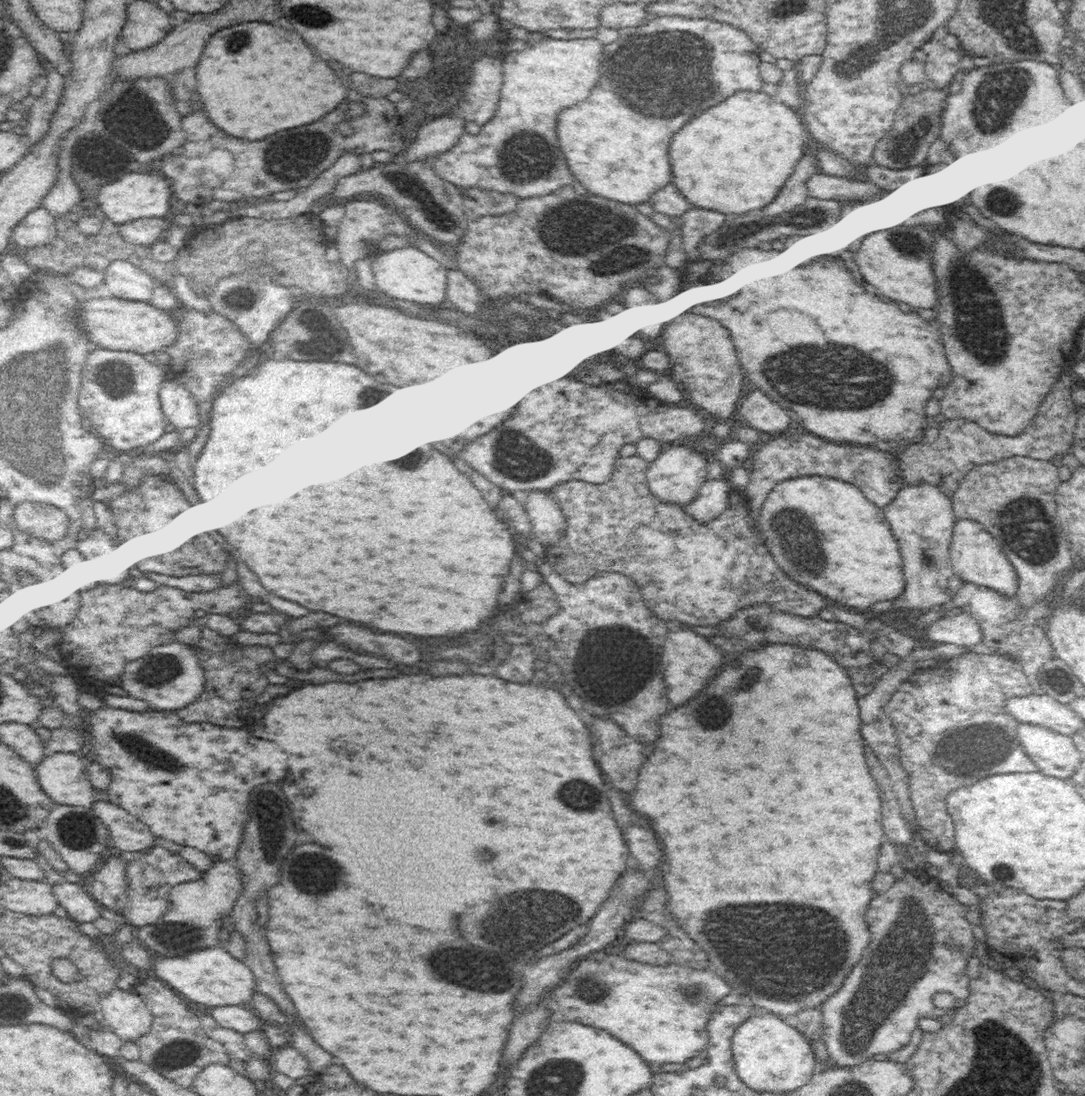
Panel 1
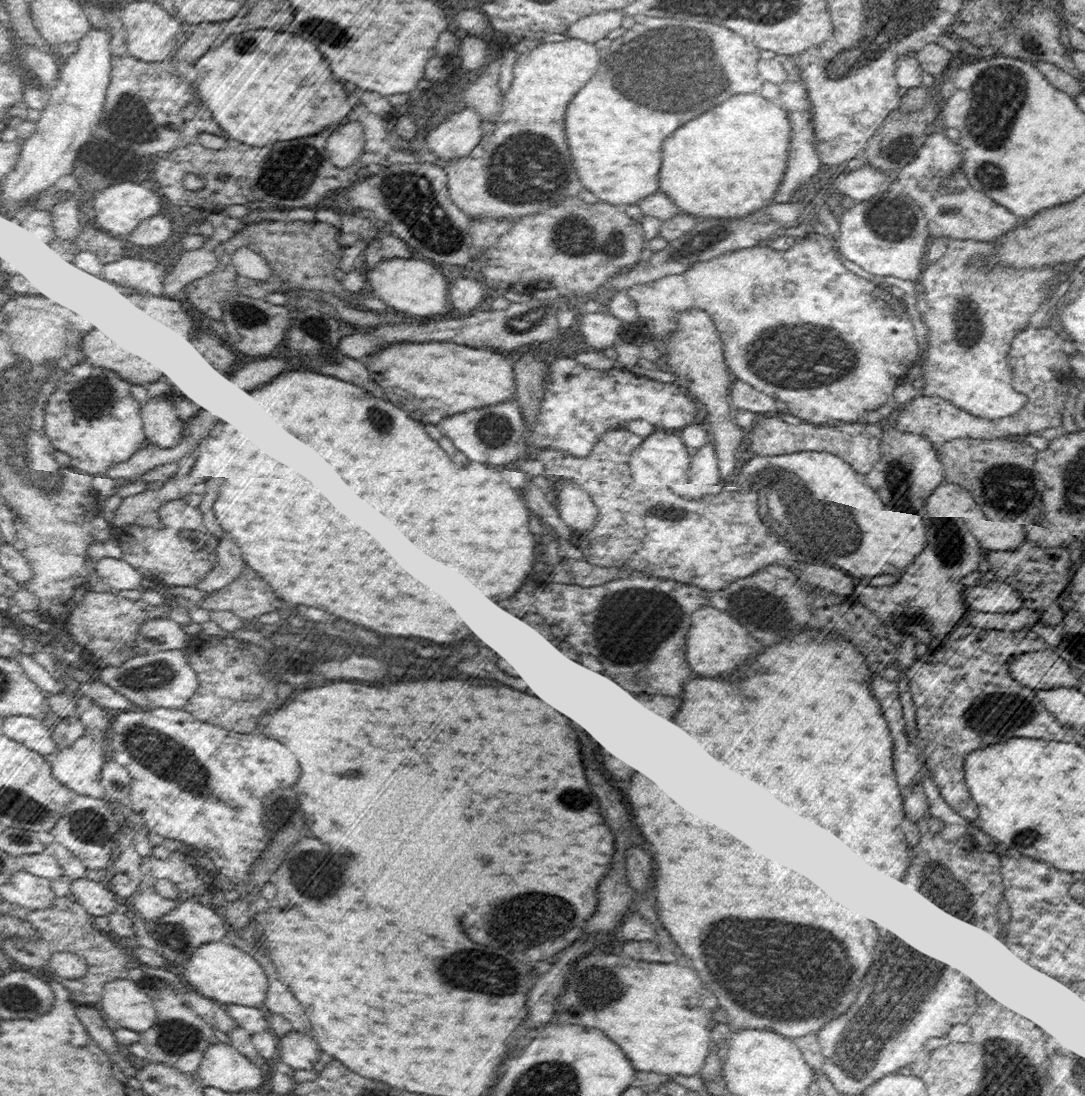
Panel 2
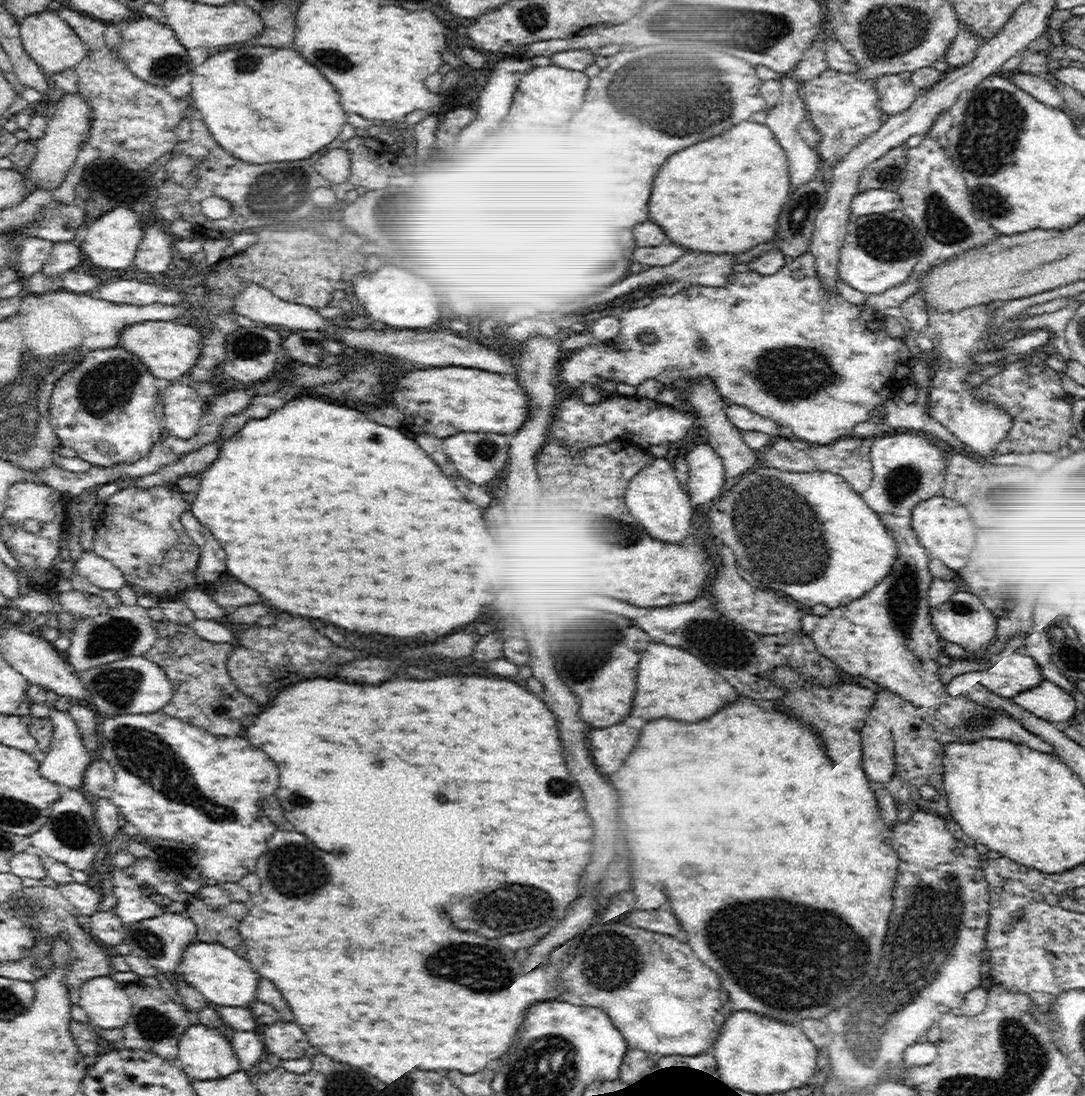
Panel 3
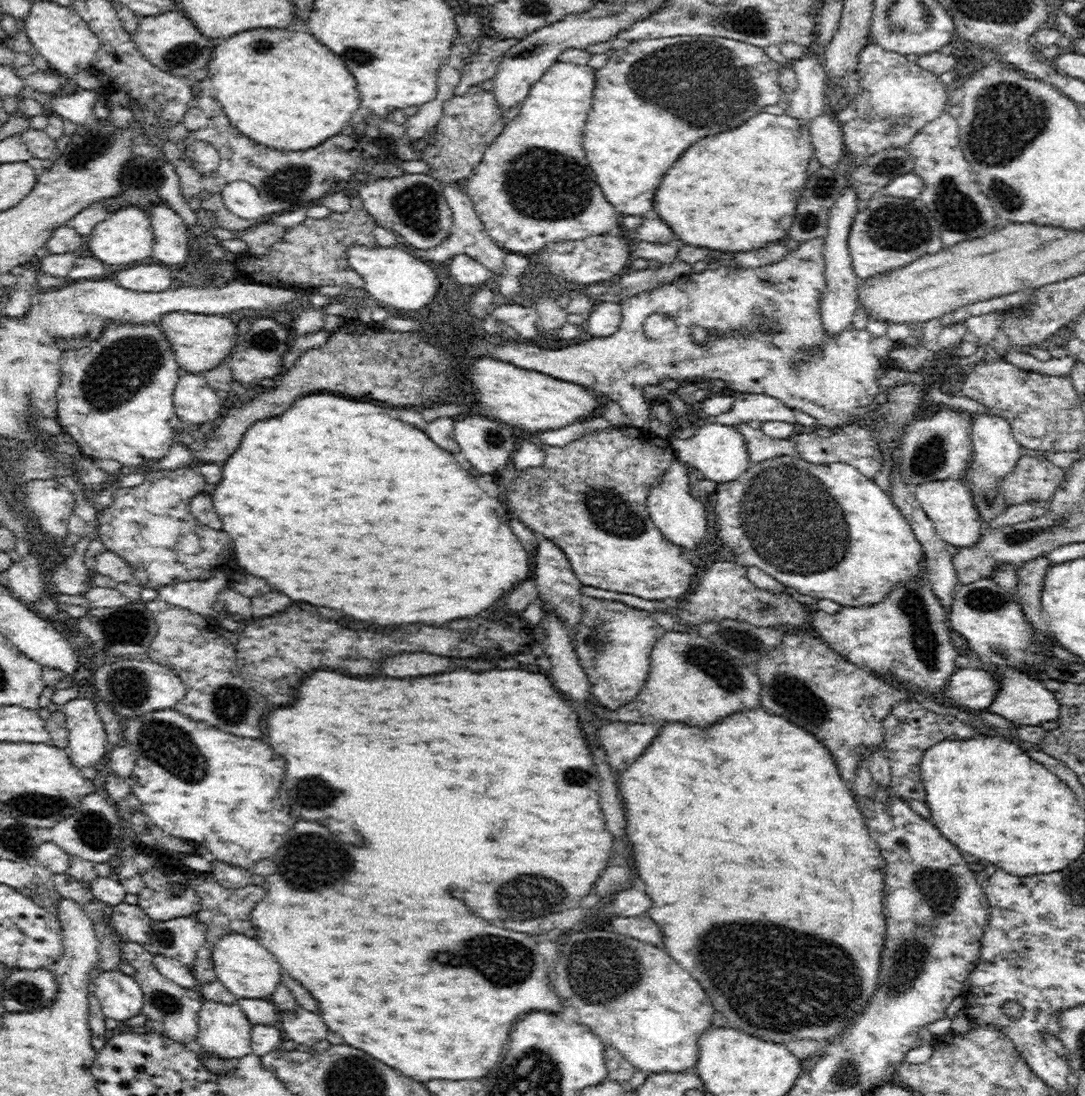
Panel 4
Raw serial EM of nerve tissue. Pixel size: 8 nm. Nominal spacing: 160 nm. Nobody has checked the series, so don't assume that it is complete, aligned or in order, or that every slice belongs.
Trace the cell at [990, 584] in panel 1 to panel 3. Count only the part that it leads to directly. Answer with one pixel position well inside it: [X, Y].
[946, 528]

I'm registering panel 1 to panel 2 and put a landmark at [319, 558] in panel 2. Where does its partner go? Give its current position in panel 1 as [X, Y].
[315, 561]

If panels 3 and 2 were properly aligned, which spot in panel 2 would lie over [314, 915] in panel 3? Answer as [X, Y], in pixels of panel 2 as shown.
[335, 920]

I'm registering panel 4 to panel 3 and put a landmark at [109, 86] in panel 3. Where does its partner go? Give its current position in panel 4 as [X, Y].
[122, 77]

